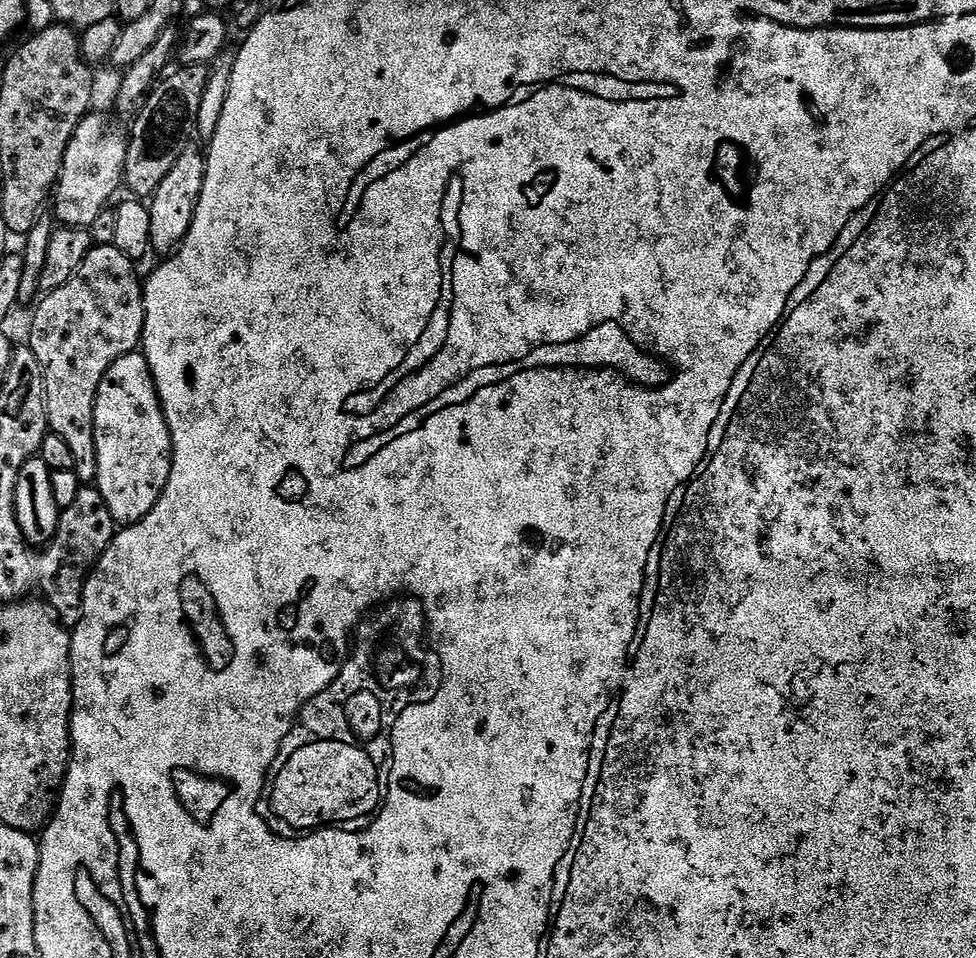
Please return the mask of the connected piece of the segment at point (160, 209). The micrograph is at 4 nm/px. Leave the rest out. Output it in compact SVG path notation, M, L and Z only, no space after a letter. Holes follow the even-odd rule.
M189 142L178 154L178 162L174 162L174 170L162 178L158 190L153 192L148 204L150 214L150 238L152 239L151 251L157 252L157 257L167 258L184 243L186 234L194 222L196 207L202 194L202 186L206 178L205 149L199 143ZM197 144L197 145L196 145Z

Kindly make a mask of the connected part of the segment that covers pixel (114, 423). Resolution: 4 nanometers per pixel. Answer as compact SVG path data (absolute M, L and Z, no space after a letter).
M143 351L118 358L118 362L106 370L106 378L102 378L94 402L94 442L94 487L105 499L117 525L137 524L154 510L172 469L172 435Z

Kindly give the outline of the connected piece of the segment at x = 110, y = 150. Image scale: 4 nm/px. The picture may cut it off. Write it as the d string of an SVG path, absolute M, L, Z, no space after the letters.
M89 111L82 118L74 138L66 146L64 169L54 189L55 219L65 228L91 229L92 224L111 204L112 195L124 184L129 133L124 132L103 112Z

